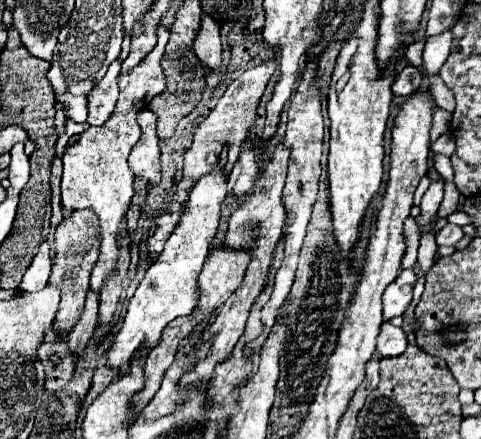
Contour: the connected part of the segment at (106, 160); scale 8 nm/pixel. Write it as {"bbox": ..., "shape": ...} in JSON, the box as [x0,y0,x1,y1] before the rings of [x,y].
{"bbox":[61,26,169,290],"shape":[[[157,26],[157,46],[147,54],[147,58],[135,68],[121,72],[119,76],[119,100],[111,118],[99,128],[87,128],[83,134],[73,138],[67,152],[63,154],[63,182],[61,196],[65,212],[73,212],[79,208],[93,208],[101,222],[101,254],[99,262],[91,274],[91,288],[101,290],[103,280],[113,272],[117,262],[117,232],[125,212],[129,210],[129,202],[133,196],[133,172],[129,172],[127,156],[131,148],[137,144],[141,130],[135,120],[137,112],[149,106],[149,100],[163,92],[165,76],[161,70],[161,58],[169,40],[169,30],[165,26]]]}

